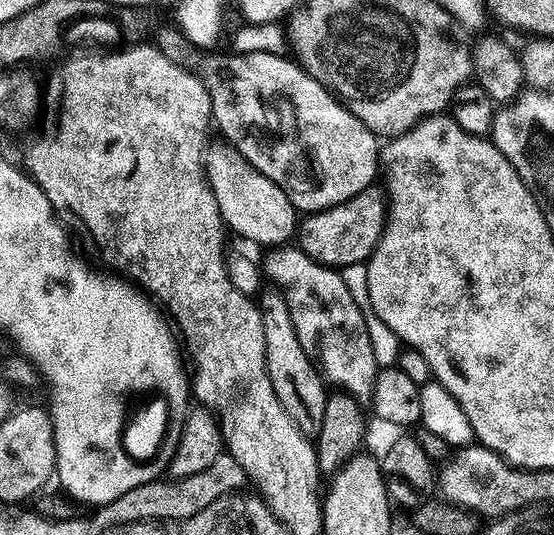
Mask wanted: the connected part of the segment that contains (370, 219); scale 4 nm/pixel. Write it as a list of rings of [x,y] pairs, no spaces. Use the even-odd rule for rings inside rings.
[[[377,187],[359,191],[349,201],[325,209],[322,213],[308,214],[299,225],[299,248],[311,259],[321,265],[330,266],[338,271],[348,265],[368,262],[375,251],[387,220],[387,197]]]

